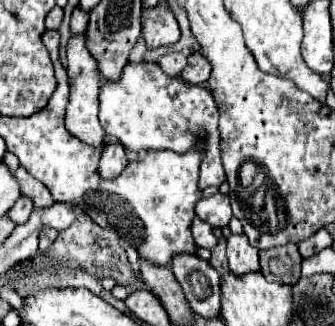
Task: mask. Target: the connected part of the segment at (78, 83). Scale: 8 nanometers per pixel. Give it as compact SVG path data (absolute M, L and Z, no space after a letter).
M71 34L69 44L67 44L67 74L69 74L69 86L71 86L71 100L67 106L67 130L71 130L71 134L79 136L83 142L91 142L91 144L99 144L105 138L105 130L99 124L97 112L99 112L99 86L101 86L101 72L97 68L97 60L91 56L91 52L87 50L85 44L87 34Z

